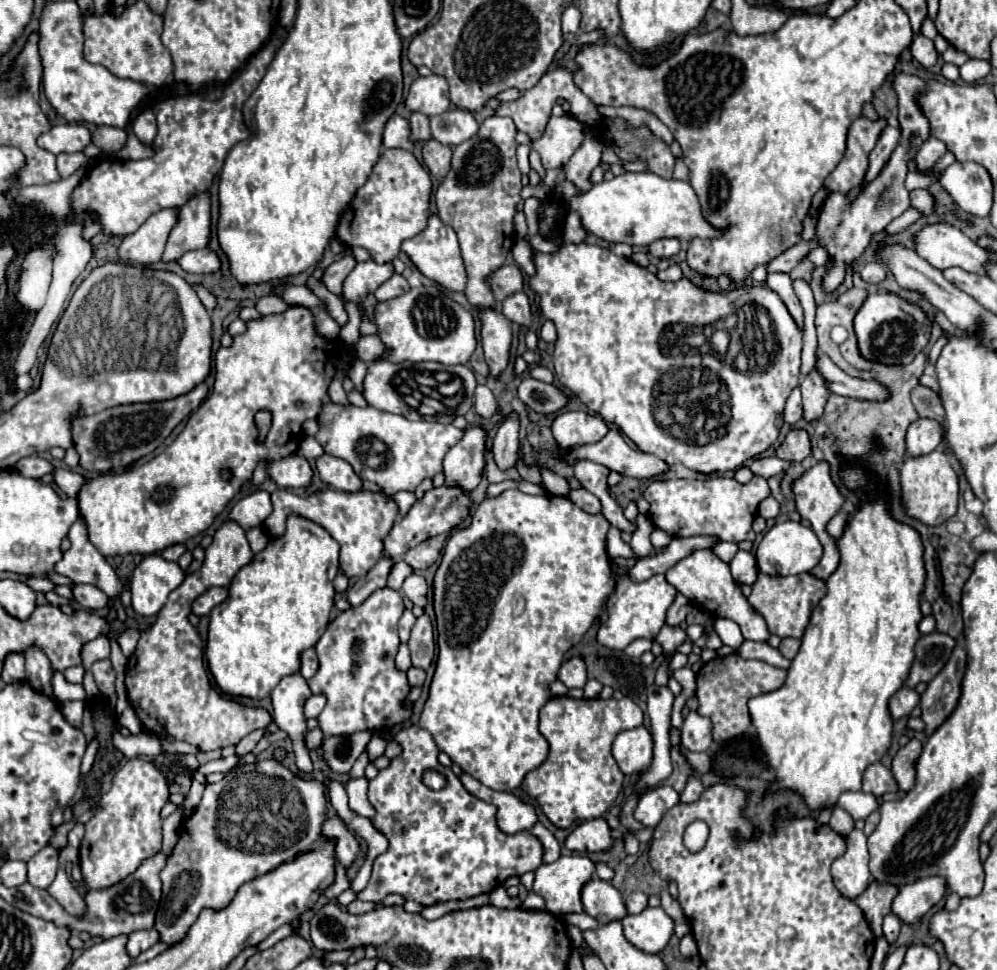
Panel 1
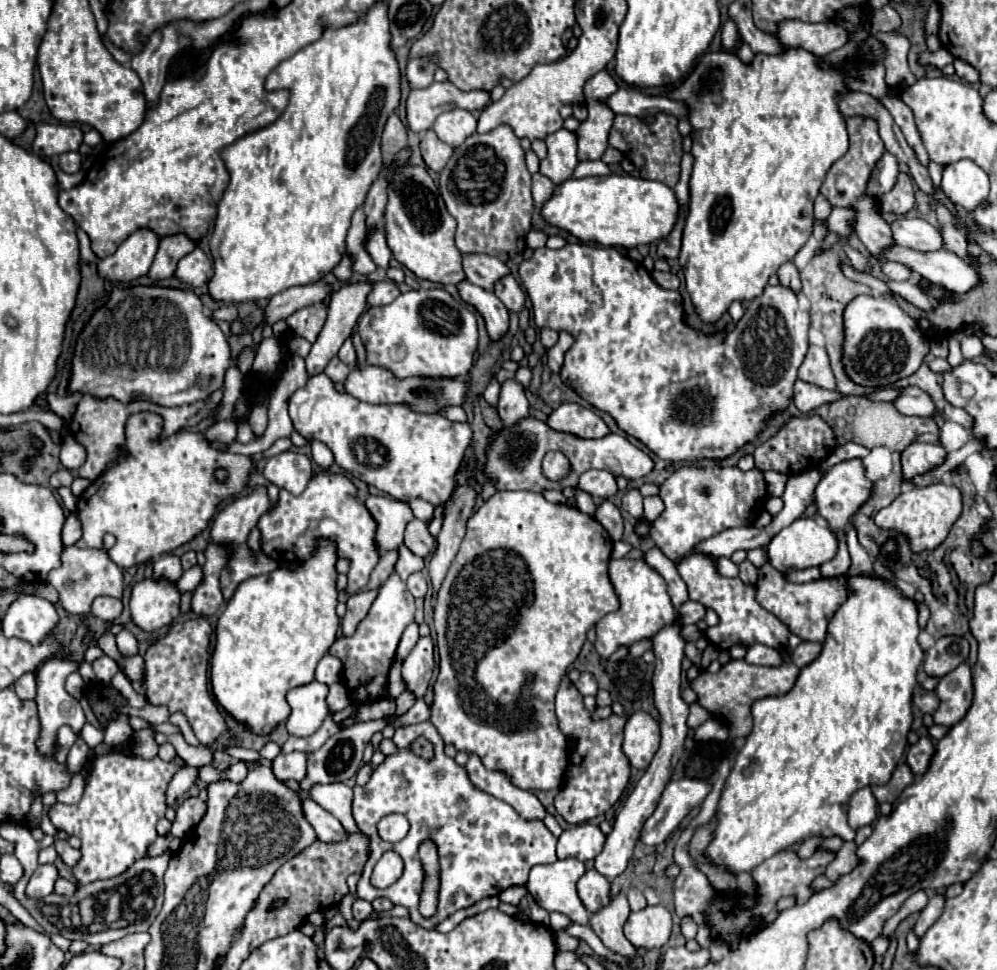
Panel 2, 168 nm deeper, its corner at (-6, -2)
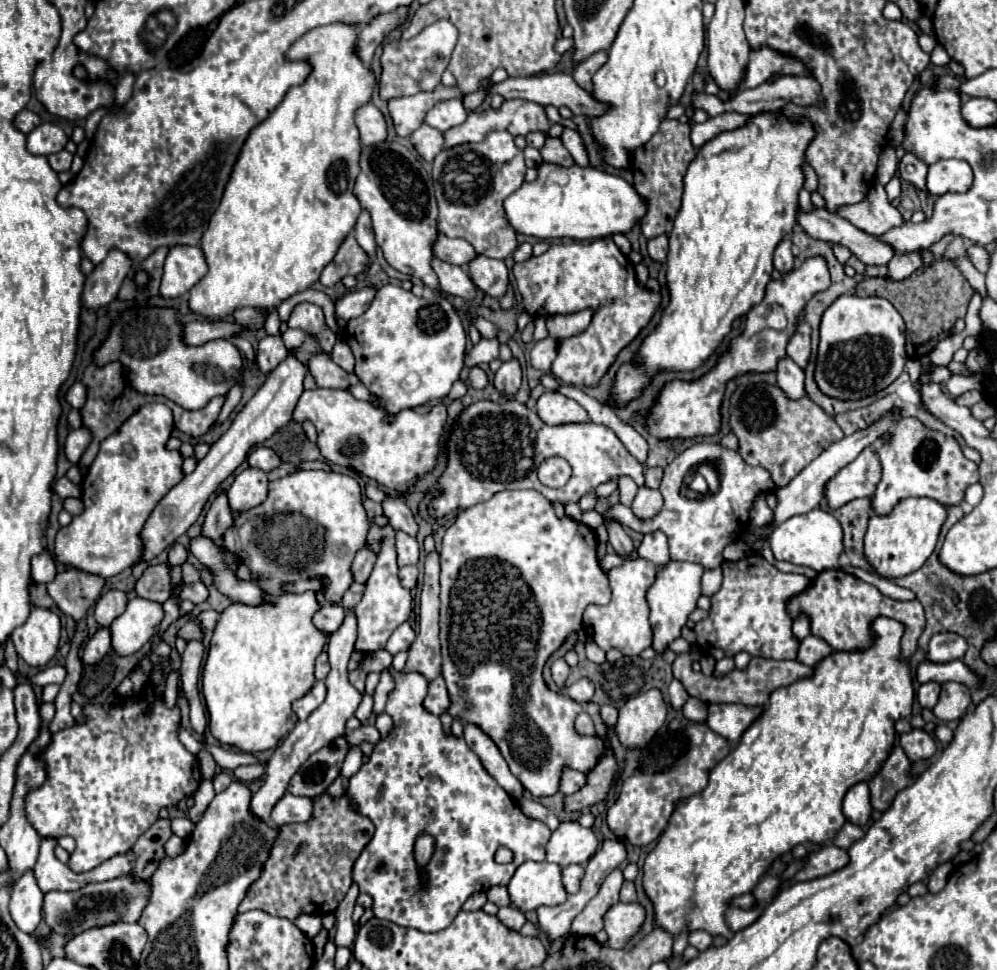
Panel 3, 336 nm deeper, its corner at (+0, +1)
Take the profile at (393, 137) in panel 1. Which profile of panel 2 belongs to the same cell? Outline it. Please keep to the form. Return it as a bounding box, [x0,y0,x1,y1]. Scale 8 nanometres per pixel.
[382,113,406,159]

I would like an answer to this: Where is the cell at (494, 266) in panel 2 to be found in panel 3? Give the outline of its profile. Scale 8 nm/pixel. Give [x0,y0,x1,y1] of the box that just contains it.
[434,234,478,268]

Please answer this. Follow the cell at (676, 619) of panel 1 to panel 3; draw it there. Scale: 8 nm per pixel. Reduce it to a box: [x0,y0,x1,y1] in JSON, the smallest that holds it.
[636,532,670,568]

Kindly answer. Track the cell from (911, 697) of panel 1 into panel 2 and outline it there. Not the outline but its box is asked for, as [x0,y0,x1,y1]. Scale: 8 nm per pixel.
[914,689,940,715]

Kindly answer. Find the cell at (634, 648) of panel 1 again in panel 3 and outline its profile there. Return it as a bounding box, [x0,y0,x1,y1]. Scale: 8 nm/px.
[585,640,606,664]

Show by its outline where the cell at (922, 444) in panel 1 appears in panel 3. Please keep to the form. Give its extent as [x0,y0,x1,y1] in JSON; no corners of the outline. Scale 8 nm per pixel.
[872,418,978,514]

